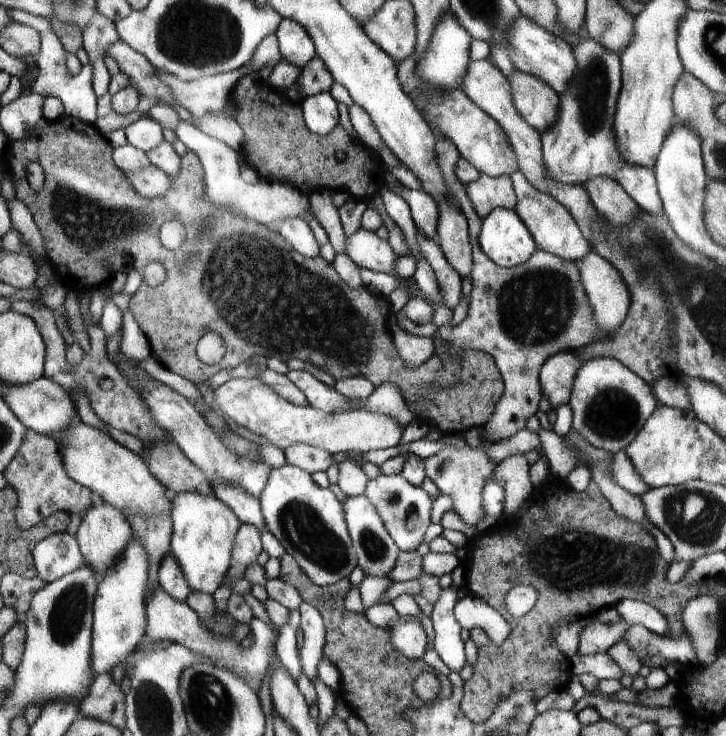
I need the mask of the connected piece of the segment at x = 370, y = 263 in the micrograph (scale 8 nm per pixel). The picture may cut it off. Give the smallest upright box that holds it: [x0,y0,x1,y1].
[346,228,406,284]

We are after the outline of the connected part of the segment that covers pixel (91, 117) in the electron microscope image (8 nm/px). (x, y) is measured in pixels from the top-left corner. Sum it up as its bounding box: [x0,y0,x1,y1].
[10,9,98,124]

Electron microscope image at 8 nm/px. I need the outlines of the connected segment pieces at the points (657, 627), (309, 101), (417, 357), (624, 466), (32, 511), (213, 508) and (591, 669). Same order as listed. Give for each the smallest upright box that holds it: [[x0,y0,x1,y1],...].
[[616,600,670,637],[300,92,339,134],[392,314,434,368],[610,450,650,496],[4,428,99,530],[170,492,242,595],[570,653,625,681]]

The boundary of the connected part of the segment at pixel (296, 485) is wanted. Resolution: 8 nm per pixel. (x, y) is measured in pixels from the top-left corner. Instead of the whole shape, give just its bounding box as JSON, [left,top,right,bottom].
[259,464,359,586]

